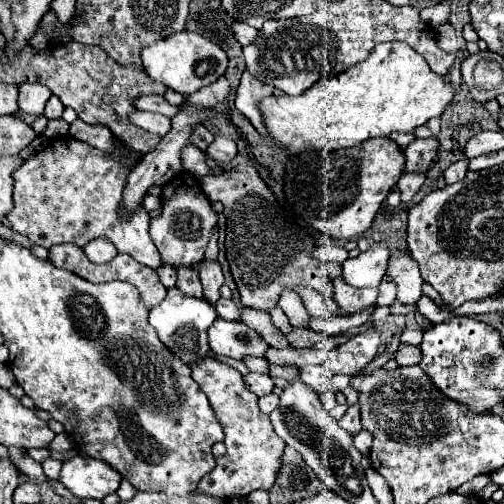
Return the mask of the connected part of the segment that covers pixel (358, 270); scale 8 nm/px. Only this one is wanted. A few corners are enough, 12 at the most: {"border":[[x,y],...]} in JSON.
{"border":[[375,243],[343,263],[351,287],[379,287],[389,249]]}

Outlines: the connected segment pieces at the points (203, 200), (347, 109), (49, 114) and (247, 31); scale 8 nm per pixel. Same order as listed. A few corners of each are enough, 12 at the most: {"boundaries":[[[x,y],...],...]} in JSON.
{"boundaries":[[[181,171],[151,219],[161,261],[197,267],[217,225],[199,181]],[[403,41],[259,103],[291,153],[439,117],[453,83]],[[53,95],[45,105],[47,119],[61,119],[63,103]],[[233,23],[233,35],[241,45],[255,39],[257,29],[249,23]]]}

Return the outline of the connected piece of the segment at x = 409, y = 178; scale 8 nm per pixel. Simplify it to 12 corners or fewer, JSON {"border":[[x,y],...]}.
{"border":[[401,175],[397,187],[401,205],[411,207],[425,175]]}

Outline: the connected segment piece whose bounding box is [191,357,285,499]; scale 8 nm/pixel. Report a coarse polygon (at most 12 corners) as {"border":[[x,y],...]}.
{"border":[[211,357],[191,367],[225,429],[227,453],[197,489],[269,491],[285,443],[243,375]]}

